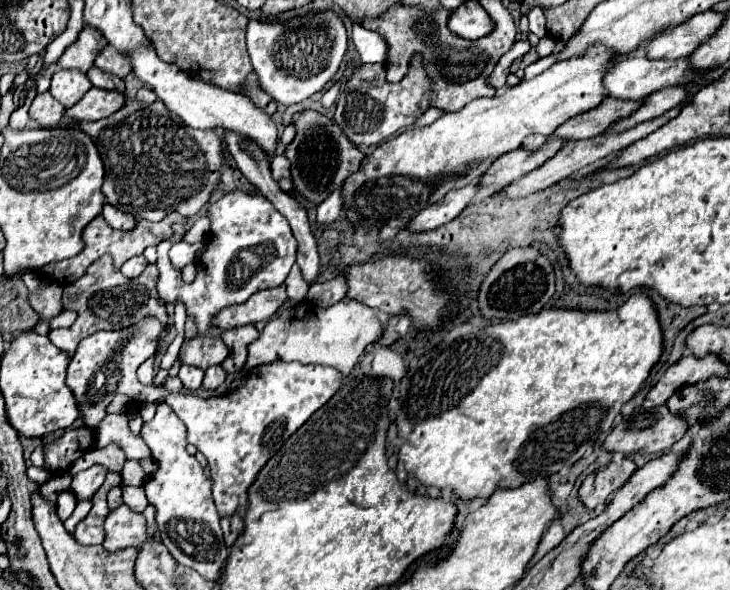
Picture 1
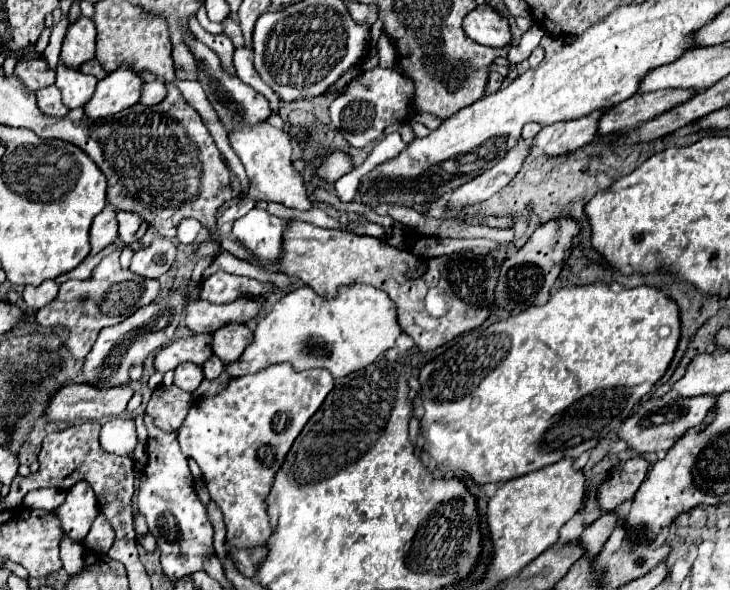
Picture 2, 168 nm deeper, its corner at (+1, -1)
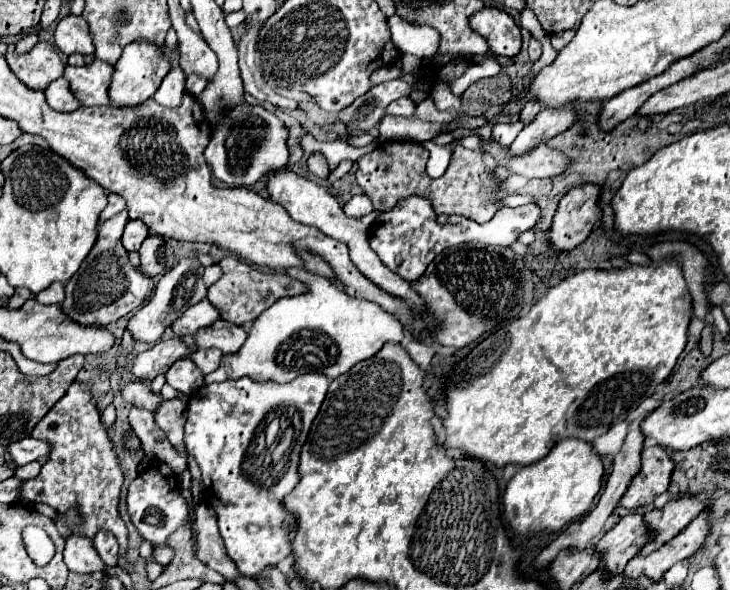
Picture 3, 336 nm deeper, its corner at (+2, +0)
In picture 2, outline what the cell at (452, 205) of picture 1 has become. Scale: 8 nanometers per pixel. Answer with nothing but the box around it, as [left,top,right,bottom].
[447,138,531,210]

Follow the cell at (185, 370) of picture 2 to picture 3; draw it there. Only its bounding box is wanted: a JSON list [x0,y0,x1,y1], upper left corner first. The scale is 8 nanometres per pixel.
[166,357,204,395]

